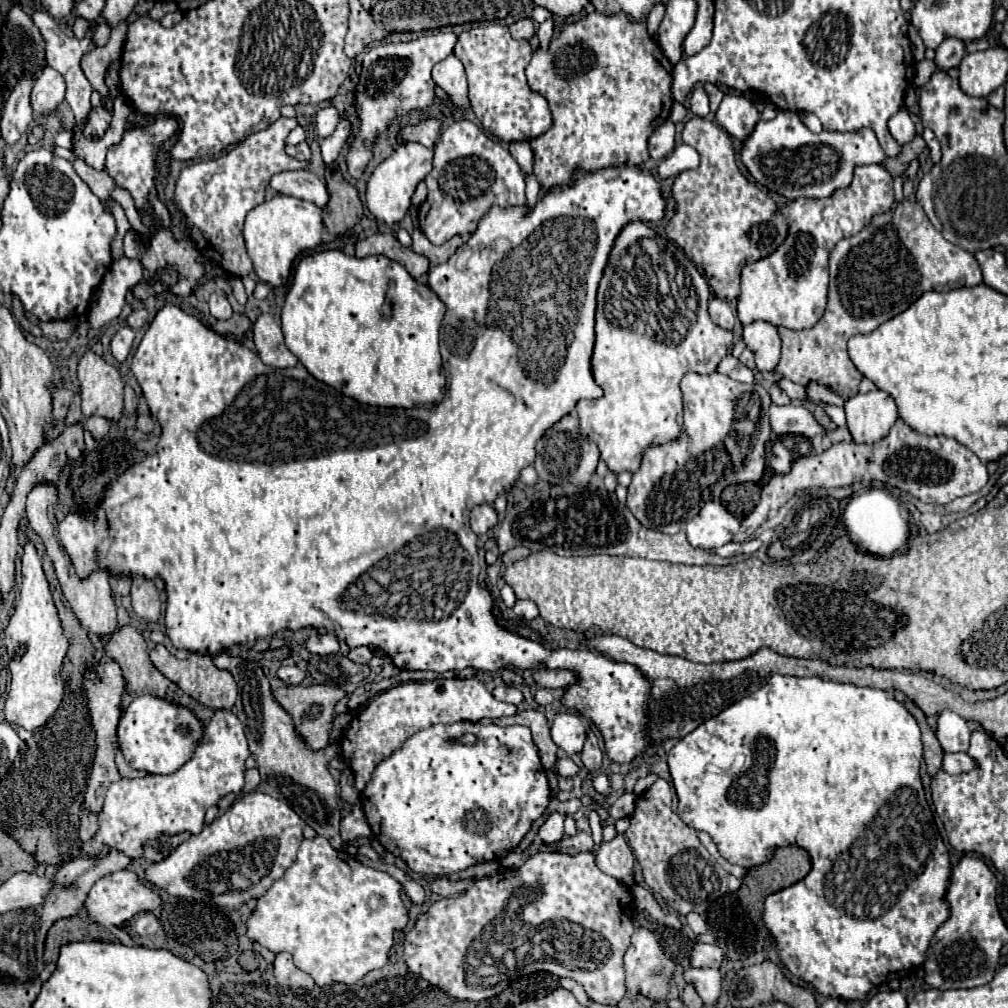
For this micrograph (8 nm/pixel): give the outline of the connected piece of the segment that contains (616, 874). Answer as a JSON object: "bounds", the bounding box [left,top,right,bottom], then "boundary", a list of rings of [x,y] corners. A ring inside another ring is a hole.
{"bounds":[595,819,635,885],"boundary":[[[619,819],[615,823],[617,835],[611,841],[603,841],[595,851],[597,867],[617,879],[621,885],[633,885],[633,865],[635,857],[631,847],[625,841],[625,829],[629,827],[629,819]]]}

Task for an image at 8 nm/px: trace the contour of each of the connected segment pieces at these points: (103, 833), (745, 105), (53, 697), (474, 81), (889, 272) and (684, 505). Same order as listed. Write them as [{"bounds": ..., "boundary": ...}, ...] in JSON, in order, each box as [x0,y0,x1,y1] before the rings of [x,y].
[{"bounds":[83,711,251,862],"boundary":[[[215,711],[215,715],[209,719],[209,723],[203,725],[203,737],[197,743],[193,757],[183,767],[179,767],[175,773],[147,775],[143,779],[121,779],[121,781],[109,785],[107,797],[103,803],[103,811],[99,813],[99,833],[89,843],[83,845],[85,853],[97,855],[101,851],[101,847],[107,845],[107,847],[123,851],[125,855],[131,857],[133,862],[137,862],[143,857],[141,845],[147,839],[153,839],[157,835],[175,835],[175,833],[183,833],[183,831],[199,833],[203,829],[205,811],[211,805],[215,805],[223,795],[241,791],[243,775],[245,775],[245,761],[249,755],[251,755],[251,751],[249,751],[249,743],[245,737],[245,727],[237,719],[237,715],[233,715],[231,711]]]},{"bounds":[717,95,759,141],"boundary":[[[725,95],[717,113],[717,123],[737,141],[747,139],[759,121],[759,111],[743,95]]]},{"bounds":[5,543,67,731],"boundary":[[[31,543],[25,545],[21,563],[23,563],[21,599],[5,629],[5,645],[11,657],[9,663],[11,691],[5,701],[5,719],[11,725],[35,731],[57,711],[63,699],[65,683],[61,679],[61,666],[67,653],[67,639],[57,617],[47,577],[43,573],[37,551]]]},{"bounds":[453,23,553,143],"boundary":[[[485,23],[461,33],[453,53],[465,65],[471,109],[485,131],[511,143],[535,139],[551,127],[553,117],[547,101],[539,93],[533,93],[525,79],[525,67],[531,61],[531,45],[513,39],[505,23]]]},{"bounds":[777,201,983,399],"boundary":[[[901,201],[895,209],[875,215],[857,235],[839,241],[829,259],[831,283],[825,315],[813,329],[791,331],[779,327],[783,357],[777,371],[793,383],[817,381],[843,399],[857,393],[863,375],[847,355],[847,341],[857,333],[871,333],[881,323],[903,313],[925,291],[977,287],[983,283],[981,269],[973,253],[943,239],[931,225],[917,201]]]},{"bounds":[627,371,771,535],"boundary":[[[713,371],[711,375],[687,373],[681,379],[681,391],[685,405],[685,423],[681,429],[681,437],[645,451],[639,469],[633,473],[633,481],[629,485],[627,495],[627,507],[639,519],[639,523],[643,523],[647,529],[669,535],[681,531],[687,525],[687,521],[699,513],[703,503],[719,501],[721,491],[727,485],[747,481],[757,483],[763,477],[765,469],[765,445],[771,439],[769,427],[771,397],[761,383],[755,385],[739,383],[719,371]]]}]

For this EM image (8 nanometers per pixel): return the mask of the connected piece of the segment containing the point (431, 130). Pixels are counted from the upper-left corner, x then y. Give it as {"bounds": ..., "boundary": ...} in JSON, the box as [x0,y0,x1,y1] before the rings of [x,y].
{"bounds":[395,117,441,149],"boundary":[[[423,117],[415,125],[405,125],[399,131],[395,131],[395,139],[397,139],[397,145],[415,141],[415,143],[421,143],[421,145],[433,149],[433,145],[437,143],[437,137],[439,137],[439,129],[441,129],[439,117]]]}

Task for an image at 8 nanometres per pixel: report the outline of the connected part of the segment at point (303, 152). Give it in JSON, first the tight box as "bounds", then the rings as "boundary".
{"bounds":[287,143,311,161],"boundary":[[[299,143],[299,145],[295,145],[295,147],[287,147],[287,153],[289,153],[291,157],[299,159],[299,161],[309,161],[309,157],[311,157],[307,143]]]}

